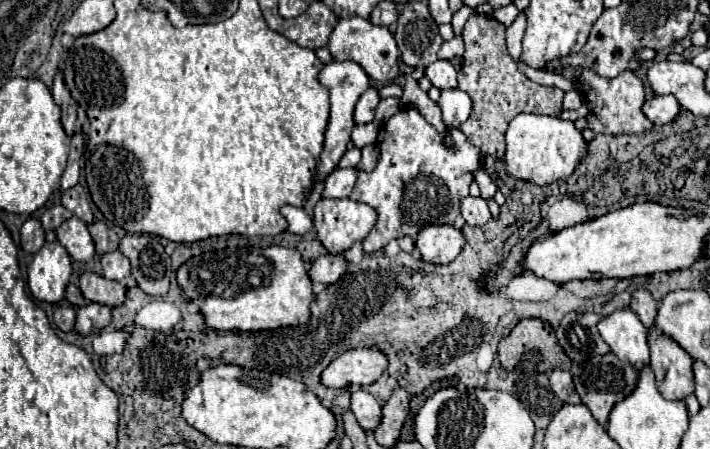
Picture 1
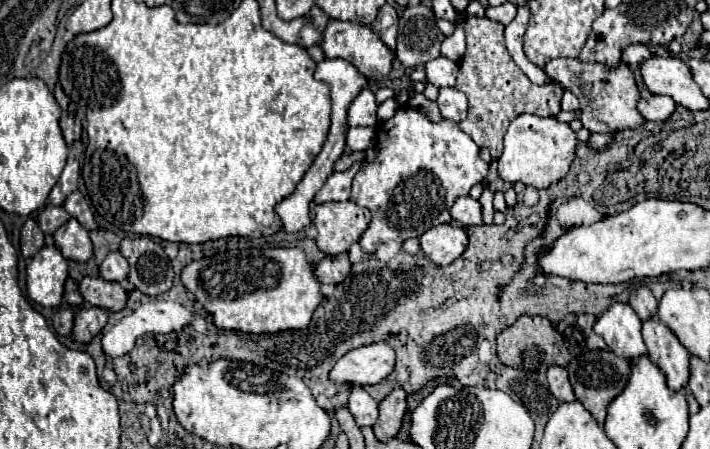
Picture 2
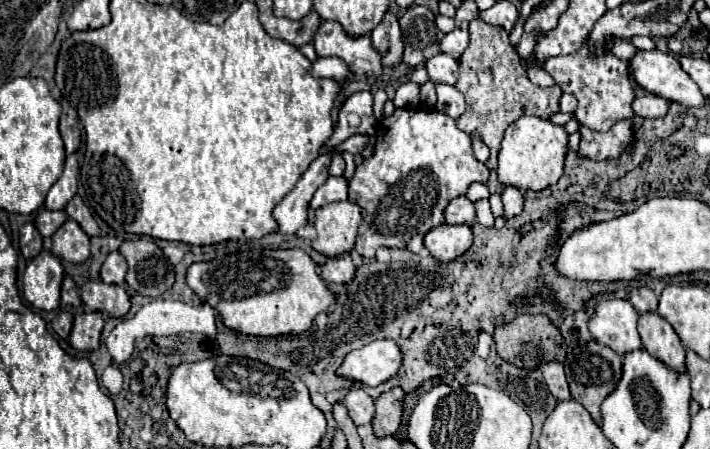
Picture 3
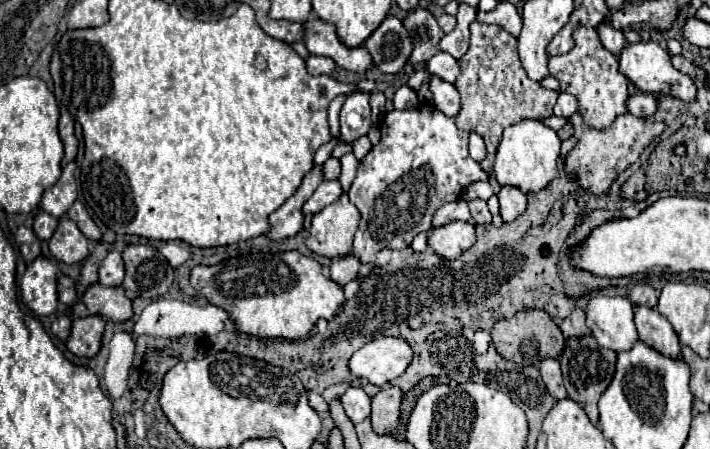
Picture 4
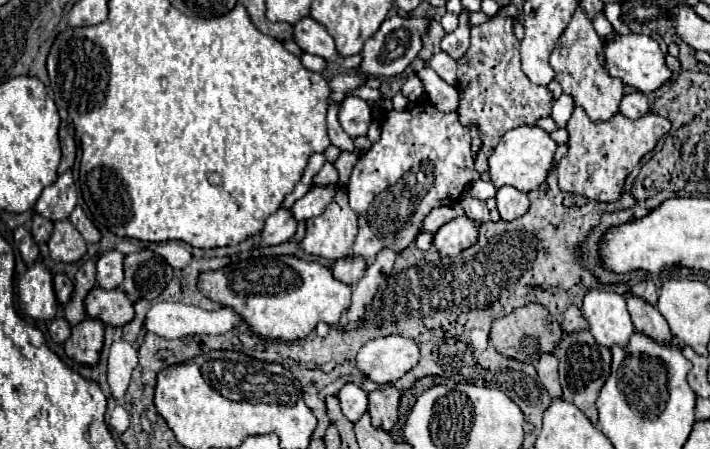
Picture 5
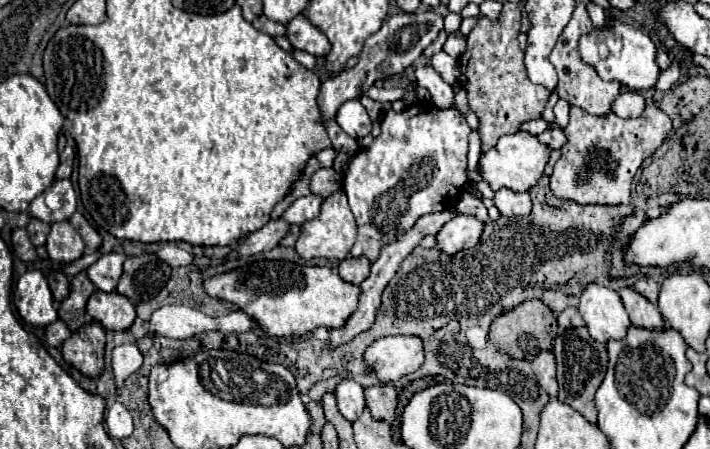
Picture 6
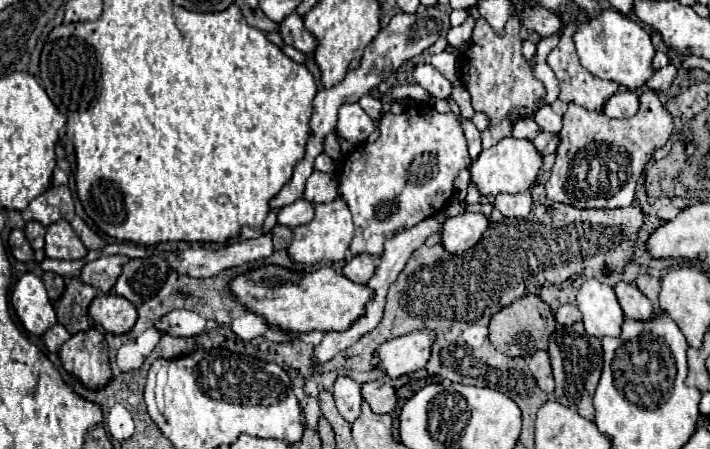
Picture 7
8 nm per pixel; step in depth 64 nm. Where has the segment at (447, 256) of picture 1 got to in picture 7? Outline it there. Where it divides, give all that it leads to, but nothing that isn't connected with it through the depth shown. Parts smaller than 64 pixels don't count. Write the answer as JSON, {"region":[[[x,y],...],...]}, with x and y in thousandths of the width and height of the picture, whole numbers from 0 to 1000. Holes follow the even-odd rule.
{"region":[[[654,472],[642,486],[631,486],[623,508],[623,548],[634,566],[665,552],[687,508],[687,486],[679,477]]]}

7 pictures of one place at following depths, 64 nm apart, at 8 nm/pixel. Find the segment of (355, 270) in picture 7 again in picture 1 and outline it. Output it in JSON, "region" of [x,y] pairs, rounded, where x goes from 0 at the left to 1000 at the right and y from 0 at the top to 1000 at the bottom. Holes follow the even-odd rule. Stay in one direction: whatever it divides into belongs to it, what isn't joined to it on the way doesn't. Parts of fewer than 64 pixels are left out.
{"region":[[[459,566],[459,570],[451,570],[445,575],[439,588],[437,588],[437,601],[434,601],[434,615],[439,628],[451,628],[451,633],[470,633],[482,610],[487,606],[487,579],[473,566]]]}

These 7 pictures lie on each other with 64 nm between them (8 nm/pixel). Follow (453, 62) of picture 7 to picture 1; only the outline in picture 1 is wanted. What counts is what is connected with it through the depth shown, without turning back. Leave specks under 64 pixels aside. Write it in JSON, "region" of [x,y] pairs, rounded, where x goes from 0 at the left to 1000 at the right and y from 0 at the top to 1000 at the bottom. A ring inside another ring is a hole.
{"region":[[[614,134],[600,151],[600,169],[608,178],[608,187],[620,200],[642,196],[642,156],[631,134]]]}

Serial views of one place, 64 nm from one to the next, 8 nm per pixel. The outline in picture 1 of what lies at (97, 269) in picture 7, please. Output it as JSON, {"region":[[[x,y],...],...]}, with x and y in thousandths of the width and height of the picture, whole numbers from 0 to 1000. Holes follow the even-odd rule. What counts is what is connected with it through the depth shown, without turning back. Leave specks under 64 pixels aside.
{"region":[[[169,557],[149,561],[144,570],[144,610],[152,624],[175,624],[183,615],[183,579]]]}

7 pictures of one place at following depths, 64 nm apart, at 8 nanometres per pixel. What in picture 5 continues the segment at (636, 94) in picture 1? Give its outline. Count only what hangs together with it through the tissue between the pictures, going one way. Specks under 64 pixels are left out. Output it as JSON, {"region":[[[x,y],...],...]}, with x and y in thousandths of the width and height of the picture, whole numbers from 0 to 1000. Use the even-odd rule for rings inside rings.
{"region":[[[814,18],[775,125],[775,147],[783,160],[783,178],[789,183],[792,200],[808,218],[811,236],[823,241],[834,272],[854,272],[870,254],[870,236],[879,214],[879,183],[851,160],[851,134],[845,134],[845,98],[848,89],[834,62],[834,45],[820,18]]]}

